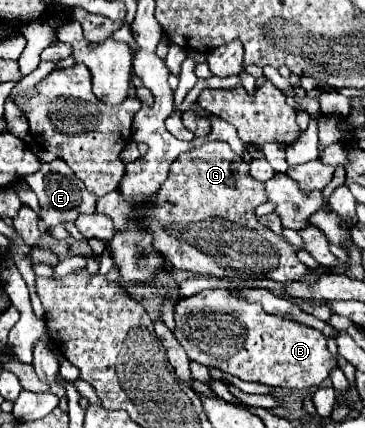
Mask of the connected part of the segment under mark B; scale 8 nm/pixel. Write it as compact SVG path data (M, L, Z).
M204 290L196 296L182 298L174 308L174 320L176 320L174 336L184 346L190 360L200 362L204 366L220 368L232 376L238 376L240 380L302 390L308 386L318 386L324 378L328 378L330 368L336 366L336 358L326 348L324 334L310 326L286 320L282 316L266 314L262 306L248 304L236 292L230 290Z

